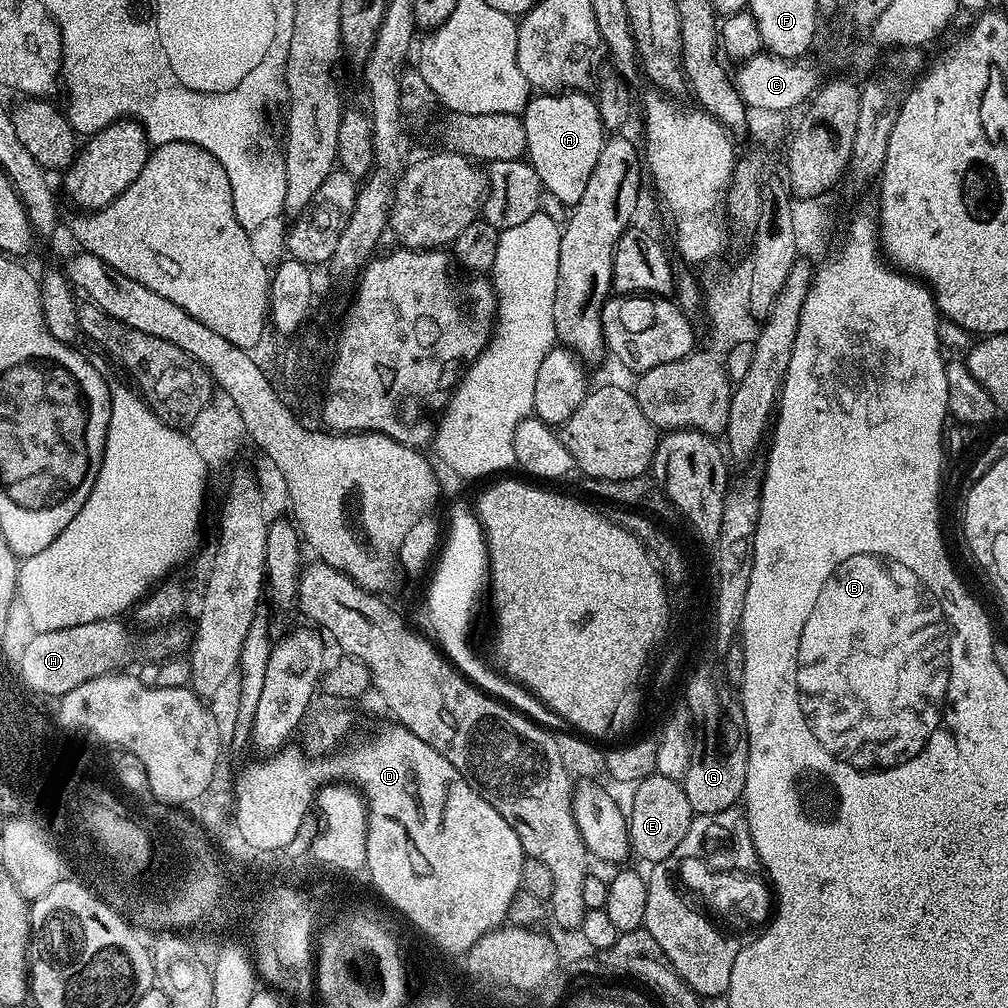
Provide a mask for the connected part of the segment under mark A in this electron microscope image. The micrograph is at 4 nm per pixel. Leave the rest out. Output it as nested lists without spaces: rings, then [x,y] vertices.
[[[584,90],[536,94],[525,106],[522,119],[528,143],[526,160],[538,174],[541,189],[558,198],[560,204],[576,205],[586,191],[590,174],[594,174],[594,166],[598,166],[598,154],[606,139],[595,99]]]

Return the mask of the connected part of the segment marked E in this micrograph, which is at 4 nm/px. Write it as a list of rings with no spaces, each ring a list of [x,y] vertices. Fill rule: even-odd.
[[[659,774],[645,776],[634,787],[633,808],[626,814],[628,822],[628,843],[631,851],[649,865],[663,860],[671,861],[676,856],[678,842],[686,838],[693,818],[692,807],[679,780],[671,780]]]

